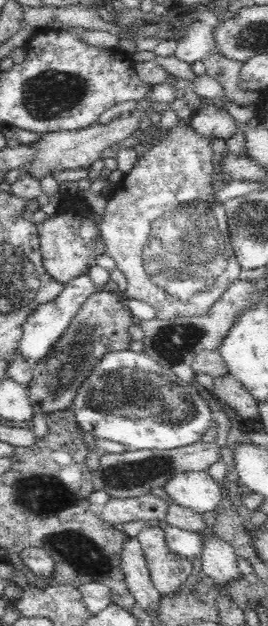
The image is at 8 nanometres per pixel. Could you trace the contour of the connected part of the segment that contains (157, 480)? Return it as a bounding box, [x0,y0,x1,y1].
[92,440,221,498]

